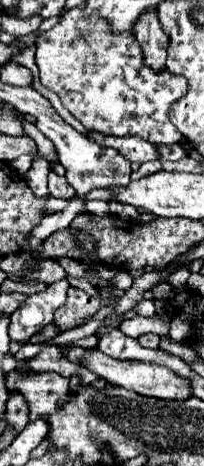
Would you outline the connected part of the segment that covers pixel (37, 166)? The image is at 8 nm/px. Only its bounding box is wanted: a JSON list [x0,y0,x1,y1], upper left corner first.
[25,153,51,197]

